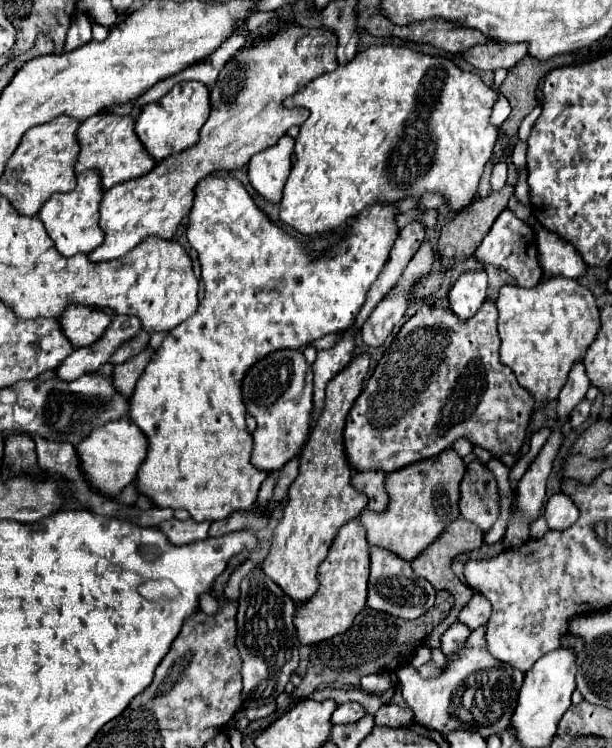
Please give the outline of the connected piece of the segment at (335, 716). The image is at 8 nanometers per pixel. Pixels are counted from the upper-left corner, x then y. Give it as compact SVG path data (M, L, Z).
M342 703L336 707L336 711L332 713L332 723L334 725L350 725L356 723L358 719L362 719L364 715L364 707L360 703Z

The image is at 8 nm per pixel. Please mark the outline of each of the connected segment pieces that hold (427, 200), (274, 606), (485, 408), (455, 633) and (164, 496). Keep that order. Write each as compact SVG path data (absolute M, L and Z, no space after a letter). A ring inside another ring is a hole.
M424 193L418 201L418 205L424 205L428 209L438 209L442 205L446 205L446 199L440 193Z
M254 567L240 585L238 599L238 635L236 649L242 657L242 679L244 707L262 707L274 705L276 697L284 693L290 675L298 667L298 647L292 643L294 637L294 617L296 603L270 579L260 567Z
M486 299L478 313L466 321L458 319L450 309L446 311L444 307L424 303L416 315L400 327L358 401L350 409L344 429L344 445L352 469L382 469L392 473L410 463L440 455L462 437L472 445L488 449L496 457L520 451L526 439L530 413L534 409L534 397L516 381L514 371L500 361L496 317L498 309L492 299Z
M460 621L454 623L444 635L442 635L442 653L446 657L454 657L468 641L468 635L470 635L470 629L466 625L462 625Z
M206 177L204 181L198 183L198 189L194 193L196 193L194 195L194 205L192 205L190 221L188 221L188 241L198 251L198 259L200 259L200 267L202 267L202 281L204 281L206 293L204 293L204 299L200 301L200 305L198 305L198 311L190 319L182 321L182 325L178 325L176 329L172 329L168 333L168 337L162 341L160 349L154 353L152 361L148 363L144 375L138 379L138 385L136 385L136 389L130 397L130 419L148 437L148 457L144 459L144 463L138 469L138 475L136 475L140 493L148 495L158 507L186 509L186 511L190 511L192 519L196 519L196 521L216 521L216 519L228 517L234 509L248 509L256 501L258 489L260 489L262 481L266 479L266 473L256 469L250 463L252 437L246 431L246 423L244 423L246 409L242 405L242 395L240 395L240 389L238 389L246 369L250 365L254 365L254 361L258 361L258 357L266 357L266 353L270 353L274 349L302 349L306 343L312 343L312 341L316 341L324 335L330 335L330 333L344 333L346 329L350 329L354 325L354 321L356 321L356 317L358 317L358 313L360 313L360 309L366 301L368 289L380 277L382 269L386 267L386 263L390 259L390 251L392 251L392 247L394 247L394 243L400 235L400 229L398 229L398 223L396 223L396 219L400 215L400 209L398 209L396 203L390 203L390 201L378 201L374 205L368 205L358 215L354 215L346 221L344 237L340 241L332 243L322 255L312 257L306 249L306 243L288 235L282 227L278 227L270 221L270 217L254 203L252 195L246 191L246 187L238 179L234 179L234 177L222 177L222 179Z

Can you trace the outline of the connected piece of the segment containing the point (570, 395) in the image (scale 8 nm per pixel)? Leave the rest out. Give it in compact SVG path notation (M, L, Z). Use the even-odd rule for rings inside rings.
M578 361L572 365L568 381L558 395L558 423L564 423L568 419L574 405L578 405L578 401L584 399L588 387L590 387L590 381L586 375L584 361Z

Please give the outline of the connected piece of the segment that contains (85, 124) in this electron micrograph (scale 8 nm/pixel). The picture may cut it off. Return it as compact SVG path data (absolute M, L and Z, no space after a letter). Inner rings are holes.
M106 111L88 117L86 121L82 121L78 129L78 139L80 139L80 155L76 161L76 173L86 169L98 169L104 181L104 189L142 177L156 165L154 157L146 153L144 145L134 133L134 119L130 115L116 115L112 111Z

